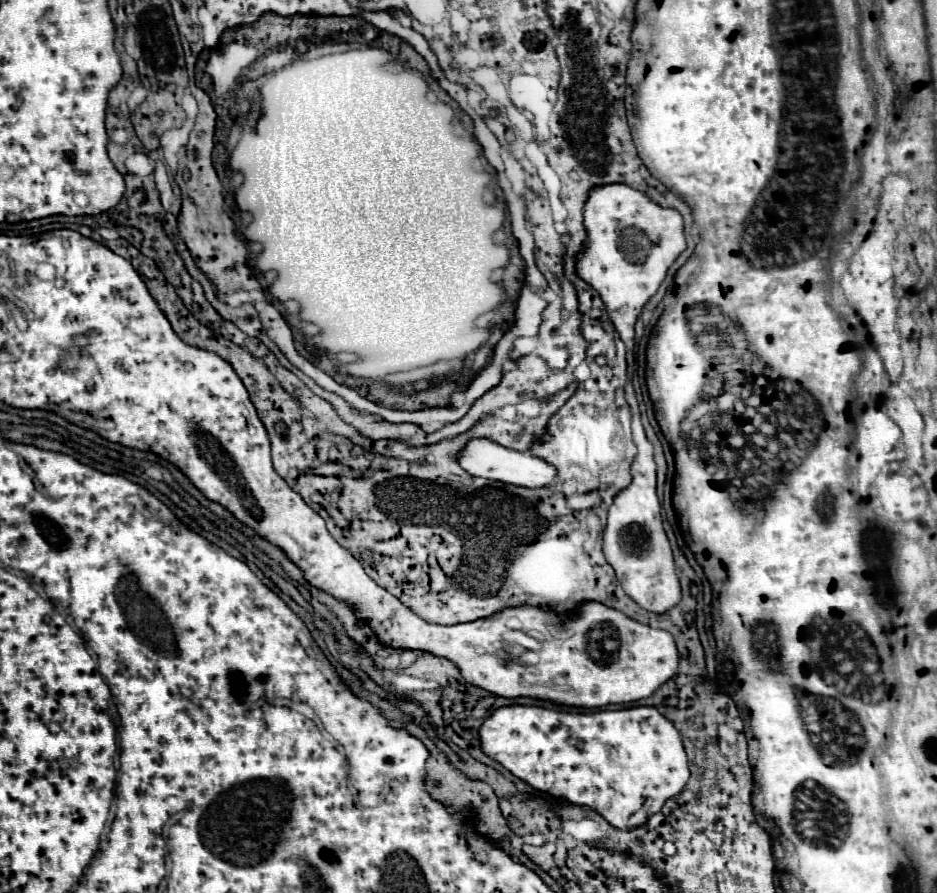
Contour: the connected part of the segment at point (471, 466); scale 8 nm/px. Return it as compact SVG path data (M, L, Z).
M485 438L471 440L467 444L467 448L461 452L459 464L473 476L499 480L499 482L513 484L513 486L523 486L523 488L545 488L545 486L551 486L551 482L557 478L557 468L553 464L541 460L539 456L535 456L531 452L509 450L505 446L497 446L495 442L489 442Z

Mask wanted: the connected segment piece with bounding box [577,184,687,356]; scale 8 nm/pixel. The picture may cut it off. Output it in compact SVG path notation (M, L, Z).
M611 184L591 190L589 200L585 204L585 228L587 228L587 248L577 256L579 260L577 274L601 294L617 332L623 344L627 346L627 356L633 356L637 316L641 314L643 306L657 294L669 266L687 248L683 234L683 218L677 210L663 208L651 202L643 192L633 190L627 184Z

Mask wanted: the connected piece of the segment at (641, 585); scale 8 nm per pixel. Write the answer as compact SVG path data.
M631 382L625 386L625 398L631 406L633 440L637 444L637 456L631 464L633 482L617 494L609 508L607 526L603 534L603 554L613 566L623 590L647 612L663 614L671 610L681 600L679 578L671 554L671 546L661 522L661 505L657 500L657 465L654 459L653 444L645 438L645 430L639 418L639 406Z

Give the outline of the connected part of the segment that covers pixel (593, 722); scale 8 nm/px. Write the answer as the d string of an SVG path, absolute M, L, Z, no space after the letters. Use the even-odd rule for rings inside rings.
M505 706L481 724L479 740L481 750L515 778L561 802L587 806L619 830L643 826L689 780L681 734L649 706L589 714Z

